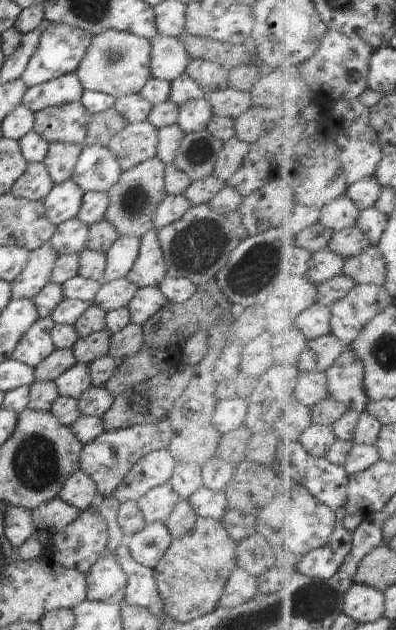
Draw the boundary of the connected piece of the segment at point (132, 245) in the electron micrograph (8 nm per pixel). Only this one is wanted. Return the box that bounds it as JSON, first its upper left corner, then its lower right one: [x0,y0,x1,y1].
[102,237,140,282]

